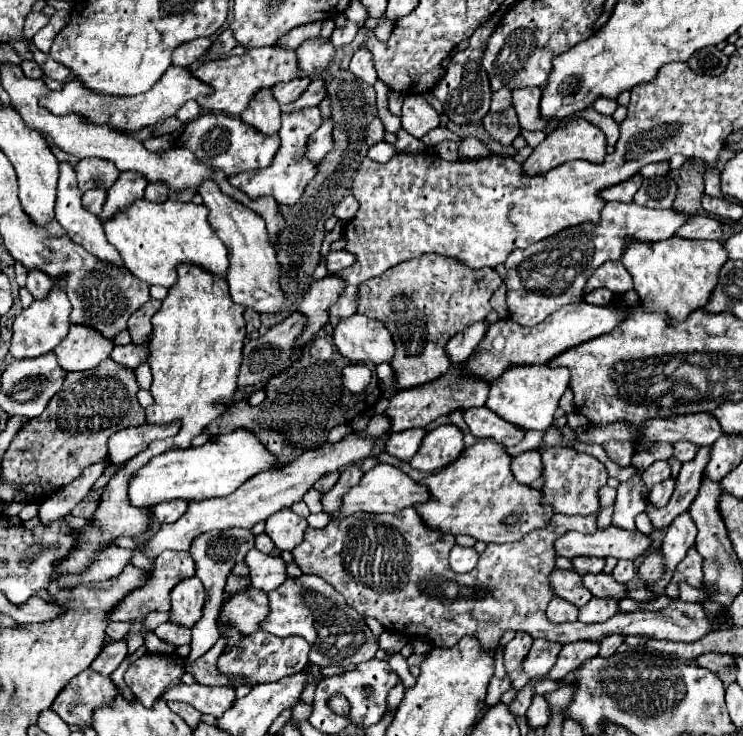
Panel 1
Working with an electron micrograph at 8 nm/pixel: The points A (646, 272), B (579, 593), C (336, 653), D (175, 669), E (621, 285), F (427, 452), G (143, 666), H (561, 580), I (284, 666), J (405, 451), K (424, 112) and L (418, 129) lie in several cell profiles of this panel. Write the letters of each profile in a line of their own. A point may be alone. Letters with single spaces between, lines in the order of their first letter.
A
B H
C
D G
E
F
I
J
K L

